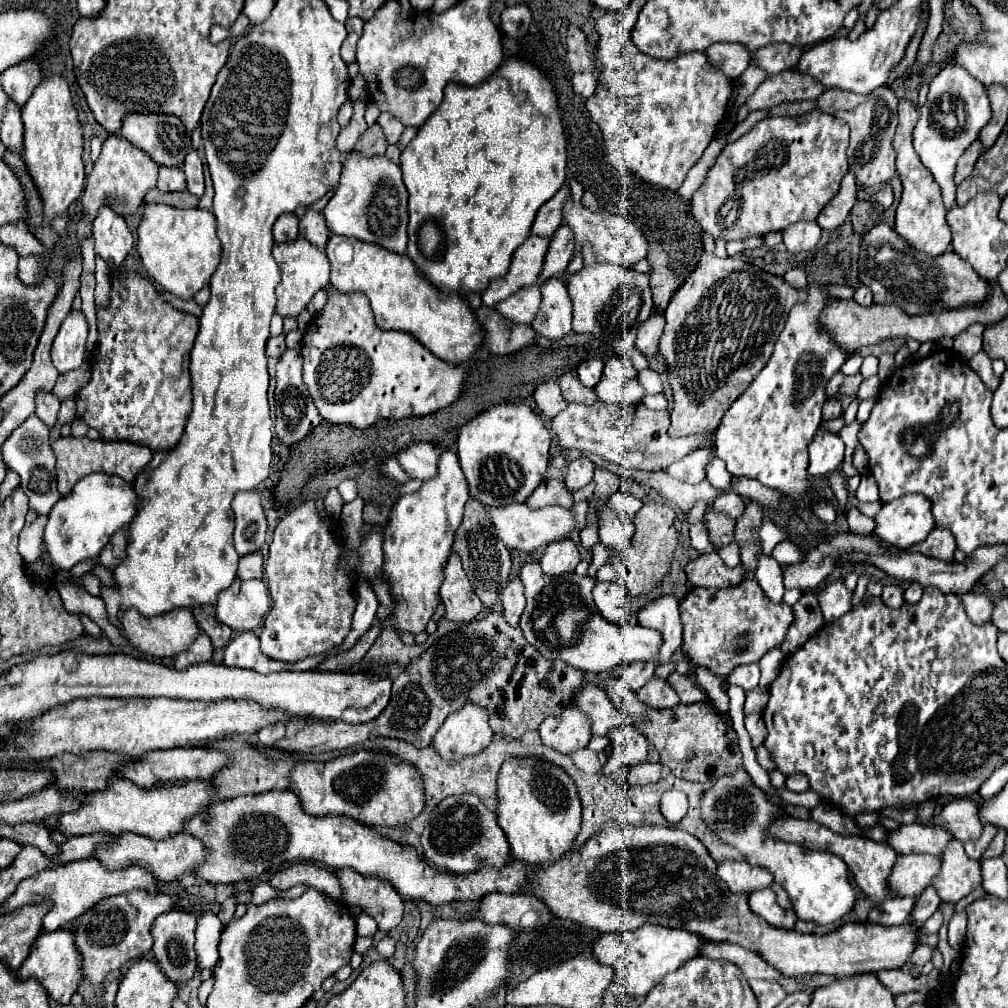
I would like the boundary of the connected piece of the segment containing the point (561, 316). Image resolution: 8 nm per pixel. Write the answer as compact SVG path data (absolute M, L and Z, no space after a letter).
M549 278L539 288L543 300L531 326L543 338L563 338L571 332L571 298L567 288L561 278Z

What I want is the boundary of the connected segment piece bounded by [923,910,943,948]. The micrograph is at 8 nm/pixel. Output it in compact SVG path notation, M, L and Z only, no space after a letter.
M939 910L923 924L923 933L931 937L931 947L933 948L938 944L938 932L941 924L943 924L943 914Z

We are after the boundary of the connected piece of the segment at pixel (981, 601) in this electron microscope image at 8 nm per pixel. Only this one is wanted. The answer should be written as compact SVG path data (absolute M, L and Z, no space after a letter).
M963 594L961 596L961 602L967 610L967 616L971 618L973 624L977 626L983 626L987 622L991 622L991 612L993 612L993 602L983 596L983 594Z

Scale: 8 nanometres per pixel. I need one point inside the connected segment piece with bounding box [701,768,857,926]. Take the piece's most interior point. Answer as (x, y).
(819, 884)

